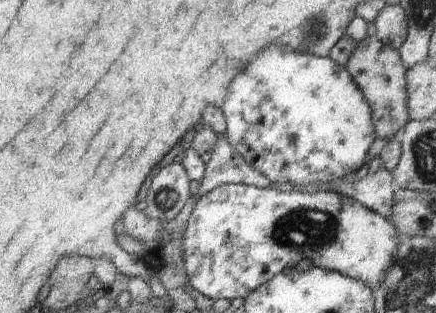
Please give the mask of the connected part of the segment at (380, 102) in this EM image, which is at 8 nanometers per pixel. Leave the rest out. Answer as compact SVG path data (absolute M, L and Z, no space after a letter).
M364 38L355 45L345 68L370 106L375 136L393 138L410 120L405 78L407 69L399 50L384 45L376 38Z

